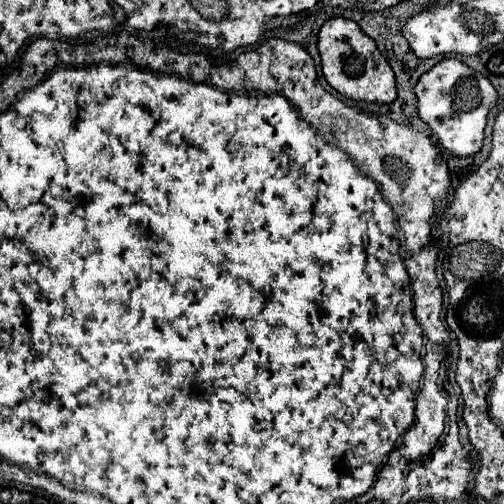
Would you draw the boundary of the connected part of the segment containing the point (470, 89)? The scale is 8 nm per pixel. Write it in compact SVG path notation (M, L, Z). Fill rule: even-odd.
M445 57L421 75L415 93L419 117L431 127L435 139L445 149L457 157L469 157L481 149L487 115L497 103L497 91L483 73L473 71L461 59Z

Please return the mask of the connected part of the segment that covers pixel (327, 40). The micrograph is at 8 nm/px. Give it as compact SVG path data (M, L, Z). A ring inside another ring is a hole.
M333 17L327 19L319 31L319 53L321 53L321 67L327 83L339 91L341 95L355 99L355 101L369 101L369 103L393 103L395 93L395 75L387 63L387 59L379 53L375 41L365 35L355 21ZM363 49L363 55L357 53Z

